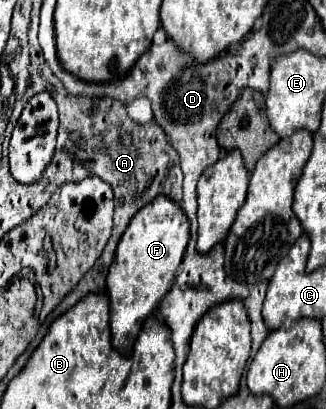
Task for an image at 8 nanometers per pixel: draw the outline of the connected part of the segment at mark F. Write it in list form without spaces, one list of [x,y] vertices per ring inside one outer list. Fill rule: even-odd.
[[[158,197],[150,201],[130,221],[118,243],[116,257],[110,265],[110,273],[106,279],[110,299],[110,327],[118,351],[124,349],[128,341],[138,337],[144,319],[158,307],[162,295],[170,291],[176,269],[184,257],[188,237],[190,223],[186,219],[186,213],[176,201],[170,201],[168,197]]]

